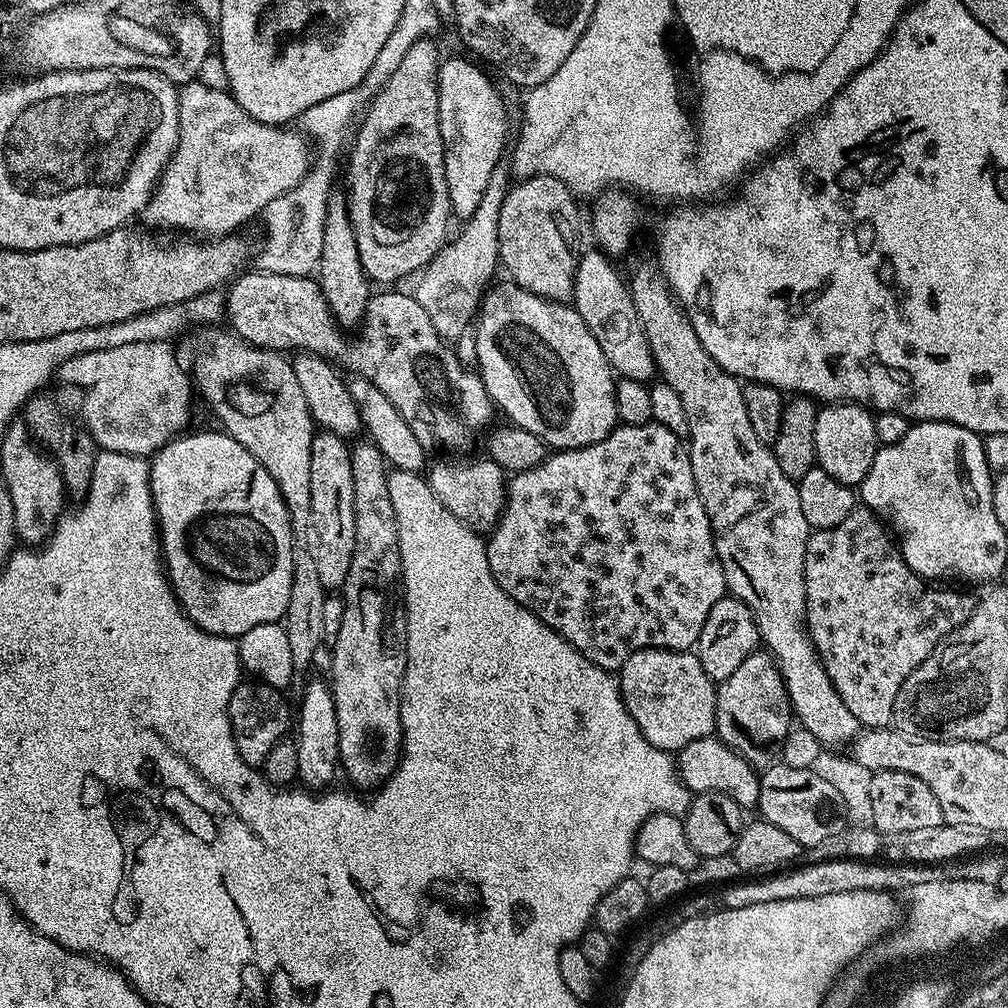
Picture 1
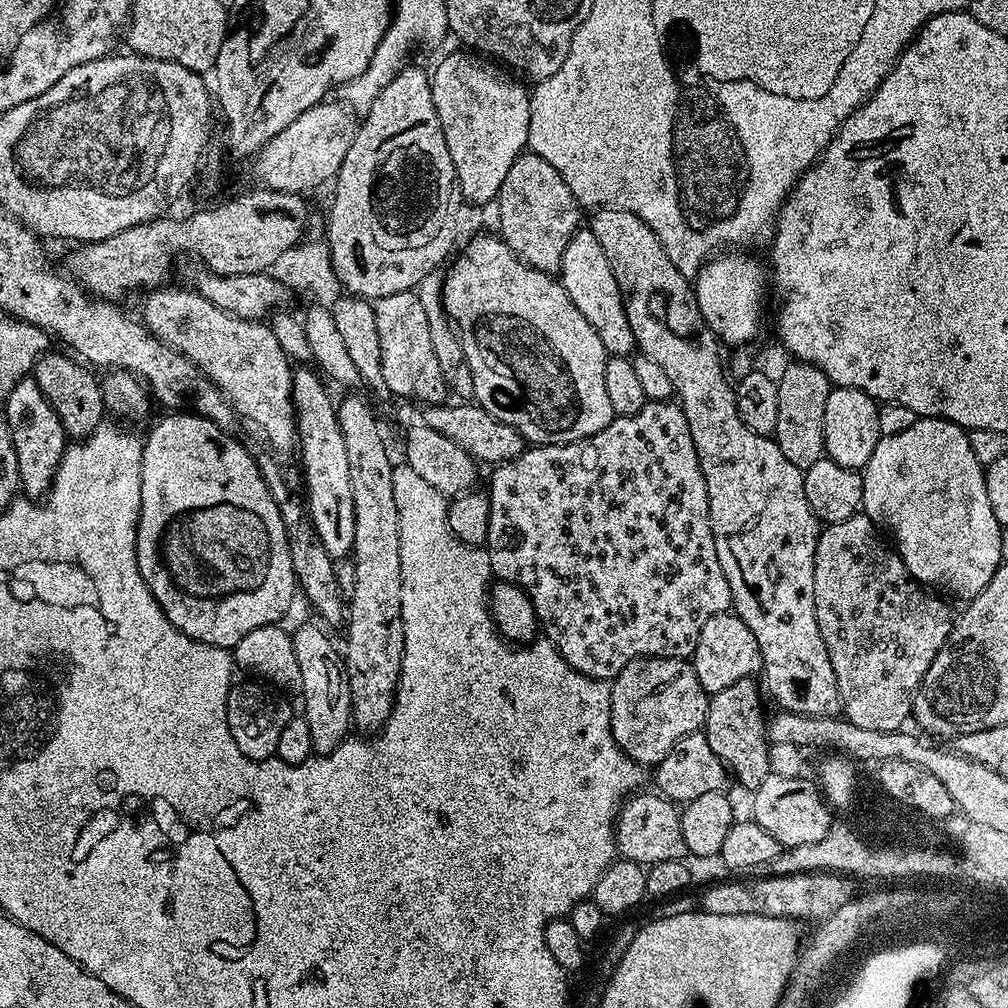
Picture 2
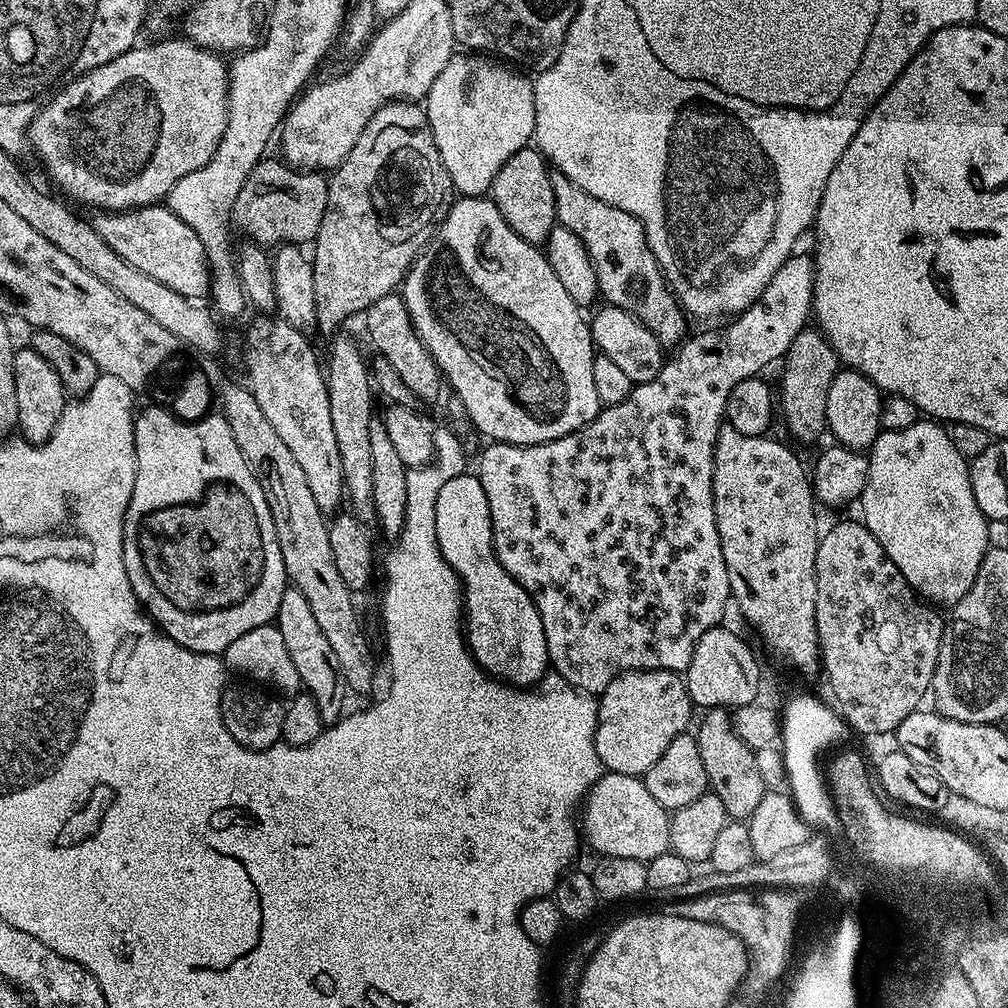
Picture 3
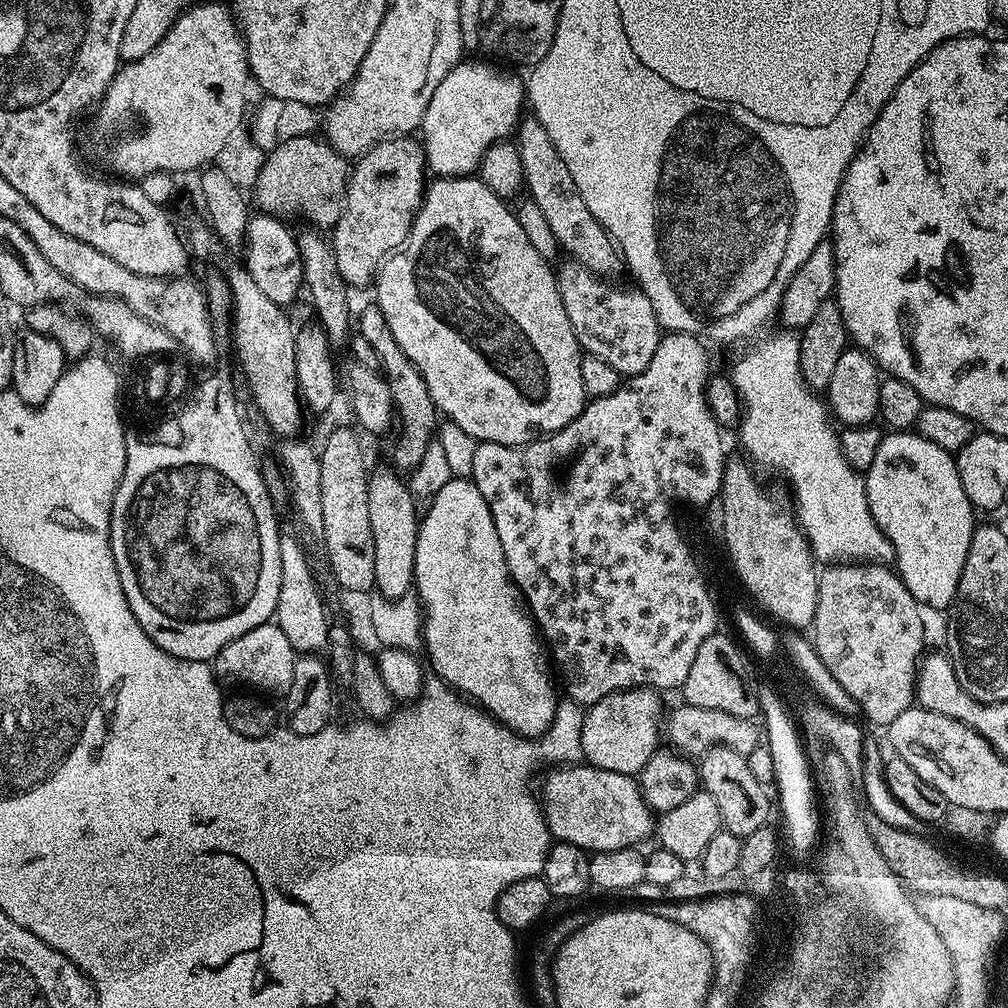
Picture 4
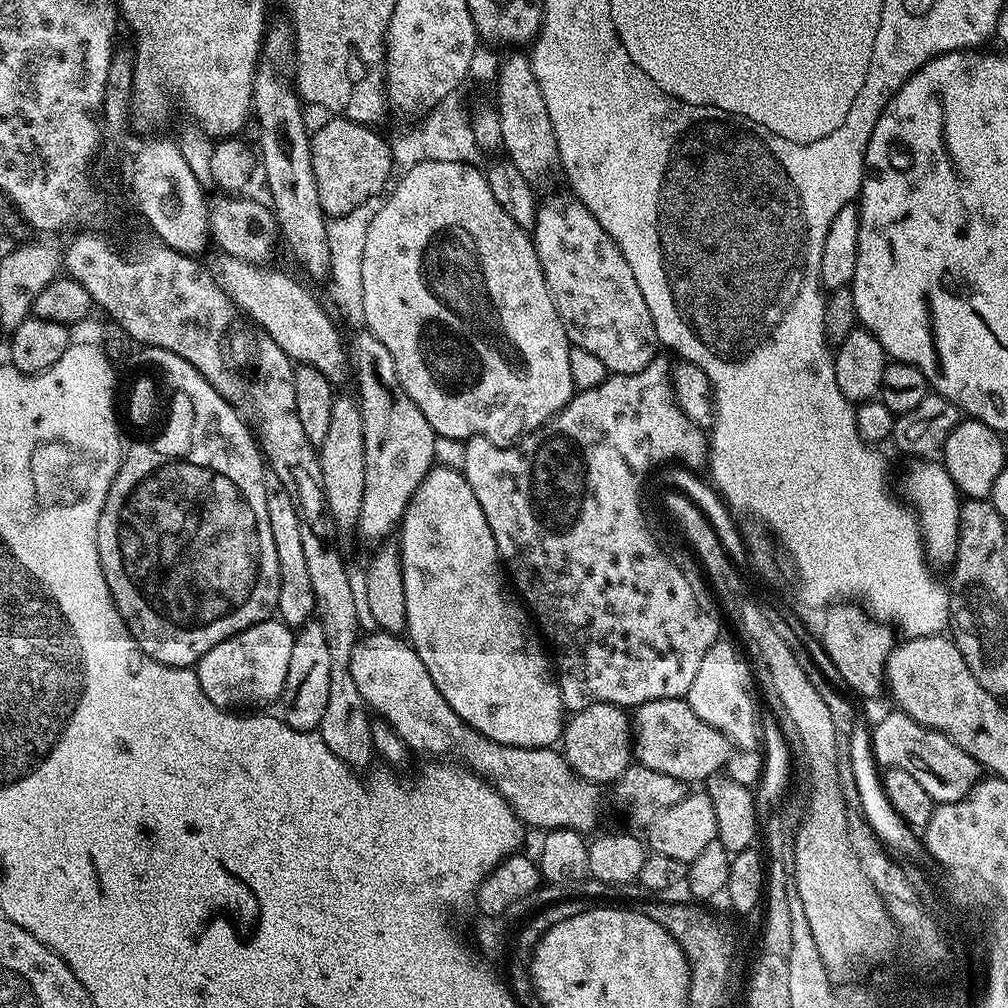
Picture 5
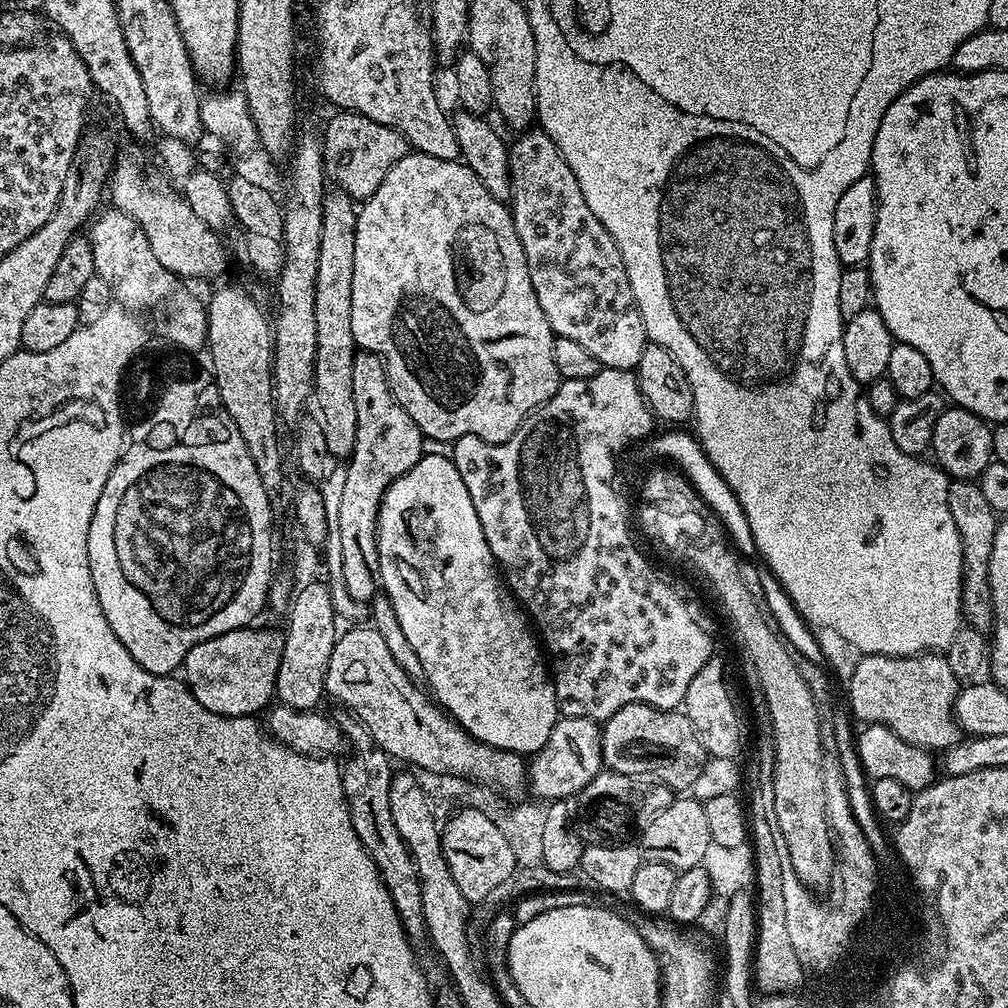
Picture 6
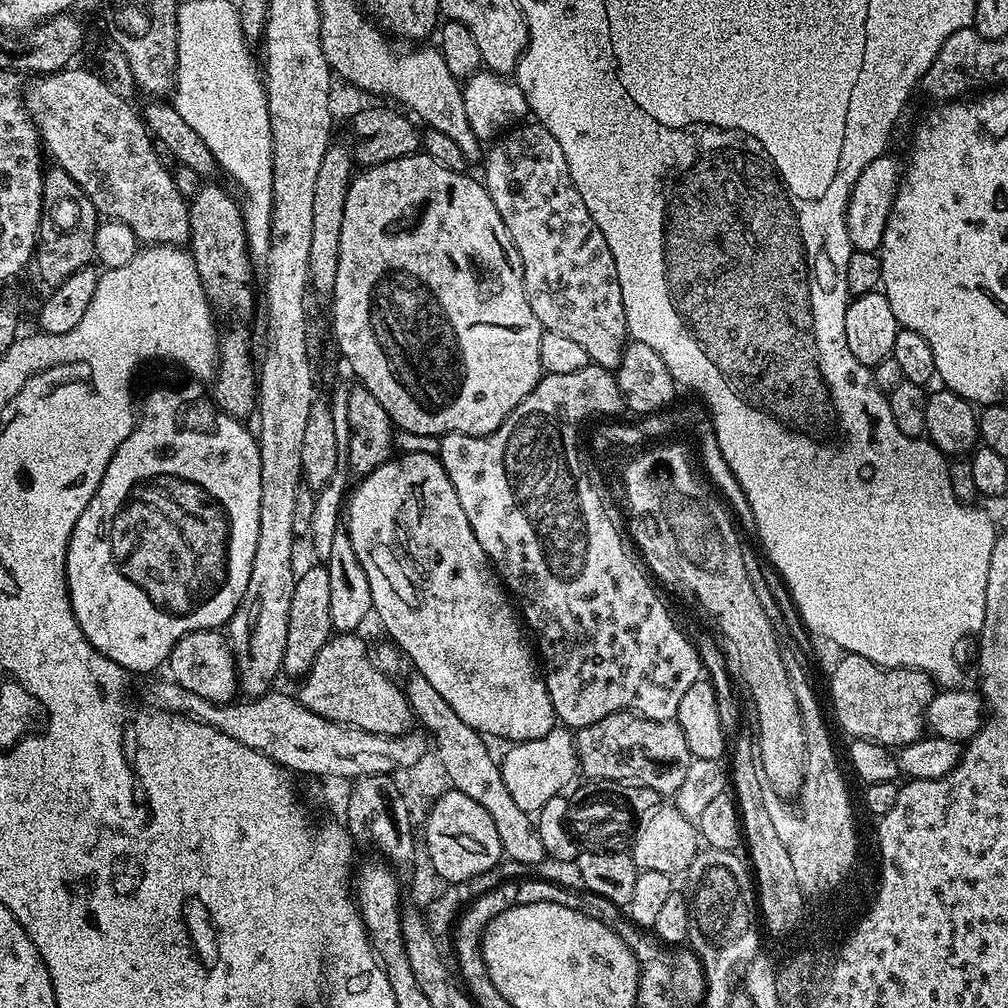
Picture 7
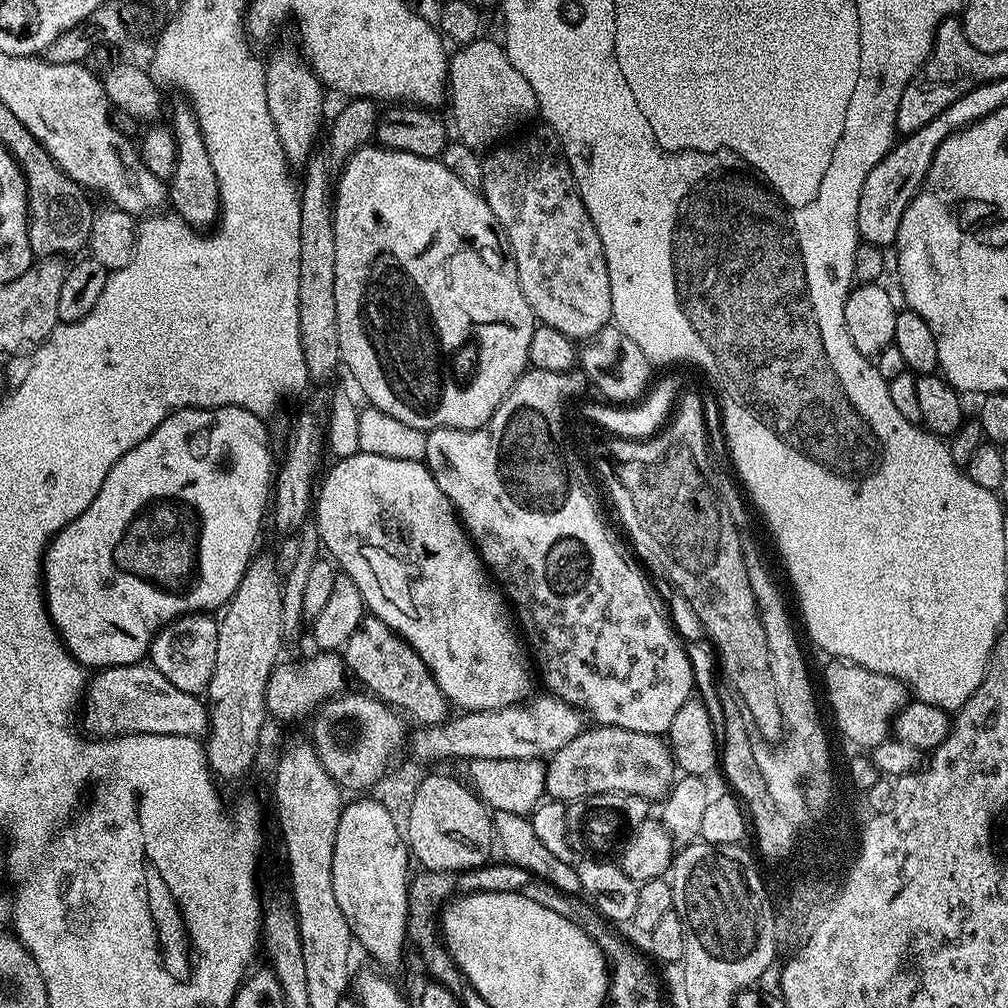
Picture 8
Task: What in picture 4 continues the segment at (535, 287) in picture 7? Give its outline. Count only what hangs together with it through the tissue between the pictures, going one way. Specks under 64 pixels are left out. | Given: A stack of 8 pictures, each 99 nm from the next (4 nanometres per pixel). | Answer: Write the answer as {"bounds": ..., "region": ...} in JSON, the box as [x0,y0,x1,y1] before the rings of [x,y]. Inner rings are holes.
{"bounds":[556,263,662,377],"region":[[[568,263],[564,269],[559,269],[556,285],[566,306],[566,318],[570,318],[570,326],[574,326],[581,349],[614,366],[621,377],[642,374],[642,370],[650,366],[650,358],[654,358],[654,350],[658,350],[662,335],[650,298],[646,298],[639,287],[619,288],[616,282],[597,276],[580,263]]]}

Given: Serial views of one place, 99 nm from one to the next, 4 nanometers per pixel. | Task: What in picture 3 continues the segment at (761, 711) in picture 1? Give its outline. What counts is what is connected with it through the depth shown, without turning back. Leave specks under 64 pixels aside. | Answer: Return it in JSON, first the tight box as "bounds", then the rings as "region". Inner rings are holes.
{"bounds":[694,708,766,821],"region":[[[710,708],[694,728],[698,742],[698,754],[702,754],[702,766],[706,766],[708,787],[718,798],[722,798],[722,806],[726,806],[729,817],[737,821],[747,821],[754,814],[758,802],[762,802],[766,791],[762,782],[762,774],[758,771],[758,762],[754,749],[746,746],[742,738],[732,729],[732,718],[727,708]]]}

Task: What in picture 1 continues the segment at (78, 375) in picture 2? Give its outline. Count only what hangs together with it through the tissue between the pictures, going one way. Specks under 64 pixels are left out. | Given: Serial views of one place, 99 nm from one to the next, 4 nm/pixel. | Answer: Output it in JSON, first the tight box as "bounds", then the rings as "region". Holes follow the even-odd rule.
{"bounds":[22,394,98,498],"region":[[[35,394],[29,397],[22,409],[22,419],[28,425],[29,431],[32,432],[35,439],[55,460],[64,479],[65,489],[71,495],[73,492],[77,498],[83,497],[92,481],[94,462],[98,455],[94,438],[75,419],[72,421],[70,417],[64,416],[63,410],[56,405],[54,397],[42,395],[44,394]]]}

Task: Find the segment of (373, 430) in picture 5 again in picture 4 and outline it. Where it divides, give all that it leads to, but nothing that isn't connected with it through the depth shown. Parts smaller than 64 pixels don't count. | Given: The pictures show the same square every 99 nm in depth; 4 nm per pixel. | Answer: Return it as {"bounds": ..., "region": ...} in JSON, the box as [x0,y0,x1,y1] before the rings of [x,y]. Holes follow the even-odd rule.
{"bounds":[358,306,438,474],"region":[[[369,306],[358,317],[358,324],[359,327],[360,324],[364,327],[361,329],[366,342],[370,342],[370,346],[374,346],[374,350],[378,354],[380,367],[392,395],[395,415],[398,417],[399,423],[400,420],[404,423],[400,428],[400,437],[397,438],[396,445],[392,448],[391,467],[404,474],[411,473],[412,469],[420,467],[422,454],[428,453],[429,447],[433,443],[431,424],[438,420],[436,404],[430,398],[430,390],[426,386],[422,374],[414,366],[414,362],[410,362],[410,358],[406,358],[406,354],[402,354],[398,342],[394,342],[394,334],[390,334],[382,310],[375,306]]]}

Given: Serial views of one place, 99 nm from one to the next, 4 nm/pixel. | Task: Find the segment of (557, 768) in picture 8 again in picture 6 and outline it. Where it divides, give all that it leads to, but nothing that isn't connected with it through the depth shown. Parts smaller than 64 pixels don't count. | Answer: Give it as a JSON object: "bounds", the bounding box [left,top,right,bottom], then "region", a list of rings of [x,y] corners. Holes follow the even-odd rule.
{"bounds":[600,704,706,790],"region":[[[649,704],[622,706],[610,719],[603,721],[600,733],[604,768],[618,774],[647,776],[660,780],[673,790],[691,789],[702,766],[706,753],[690,718],[683,711],[655,708]]]}

